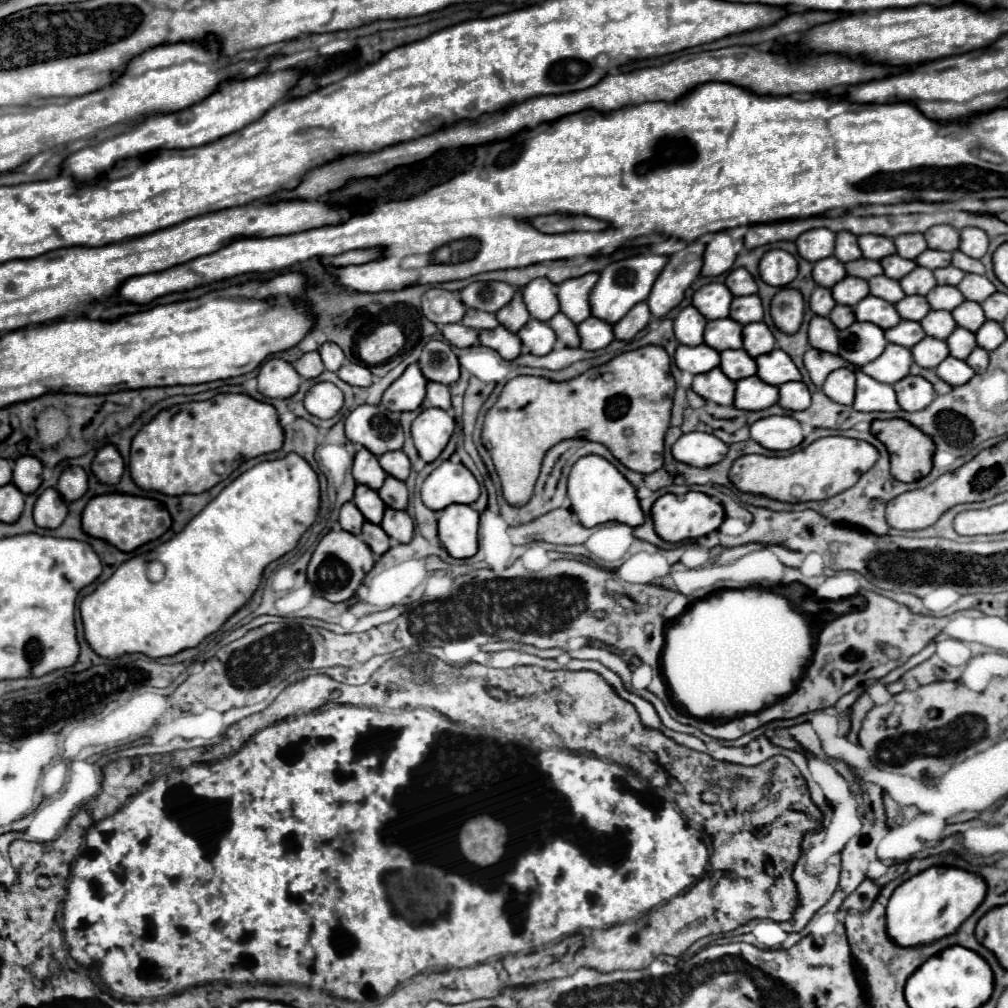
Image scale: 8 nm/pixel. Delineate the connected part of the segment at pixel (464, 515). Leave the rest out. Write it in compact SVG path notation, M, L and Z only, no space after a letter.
M449 505L439 511L439 541L455 559L473 557L477 553L477 525L479 515L469 505Z

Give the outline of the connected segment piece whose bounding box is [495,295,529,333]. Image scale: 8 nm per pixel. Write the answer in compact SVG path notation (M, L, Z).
M517 295L511 303L507 303L503 309L499 309L495 317L501 325L507 325L507 329L517 333L529 321L529 311L525 309L521 297Z

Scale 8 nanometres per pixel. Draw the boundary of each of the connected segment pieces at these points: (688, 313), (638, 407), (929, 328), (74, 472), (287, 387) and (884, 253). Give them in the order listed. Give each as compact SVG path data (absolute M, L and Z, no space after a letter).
M685 307L677 319L675 319L675 337L683 345L701 345L703 343L703 329L705 329L707 319L695 309L695 307Z
M647 345L635 351L621 353L613 357L609 363L601 367L593 367L587 373L565 381L551 383L541 377L515 377L511 379L497 403L487 411L483 425L483 445L487 447L497 475L501 479L503 497L509 505L525 505L531 499L535 481L539 477L539 469L543 457L551 445L557 445L565 439L583 437L587 441L597 441L605 445L617 461L621 461L627 469L637 473L653 473L663 465L663 437L669 429L671 405L675 393L675 381L669 371L671 359L665 349Z
M929 311L927 317L921 321L921 327L929 337L939 337L945 341L957 325L949 311Z
M69 467L63 471L63 475L59 477L59 485L57 485L61 497L69 503L69 501L77 501L85 495L87 491L87 475L81 467Z
M267 359L257 375L259 393L271 399L289 399L297 393L301 377L291 363L283 359Z
M863 235L859 237L859 247L863 251L863 257L881 261L883 257L889 257L895 253L893 239L889 237L879 237L879 235Z

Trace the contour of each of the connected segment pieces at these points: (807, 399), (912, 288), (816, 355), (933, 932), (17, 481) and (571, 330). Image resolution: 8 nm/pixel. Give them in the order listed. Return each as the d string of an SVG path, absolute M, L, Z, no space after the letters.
M801 381L783 383L783 385L779 385L777 403L789 411L803 411L811 405L811 395L809 395L809 389L805 387L805 383L801 383Z
M915 267L899 283L901 283L901 289L905 291L905 295L927 295L937 285L933 271L925 269L925 267Z
M809 349L803 357L803 363L805 363L805 369L809 371L809 377L811 381L821 387L823 381L827 379L827 375L839 367L851 367L851 369L857 369L853 367L849 361L841 359L839 355L831 355L831 353L821 353L817 349Z
M929 867L915 877L901 883L887 905L887 935L895 945L929 945L959 929L959 925L971 917L971 913L985 899L985 881L979 875L953 869L953 867Z
M23 455L15 461L15 467L13 467L13 485L29 495L33 491L37 491L37 487L41 485L41 471L43 471L43 465L39 459L35 457L29 457L29 455Z
M557 313L549 321L551 329L555 329L557 341L561 341L565 347L579 347L579 337L577 337L577 325L571 323L563 313Z

